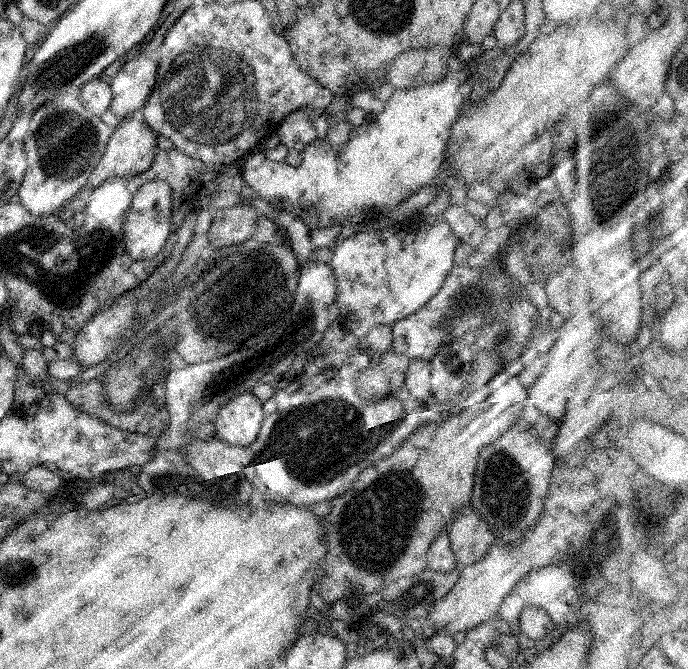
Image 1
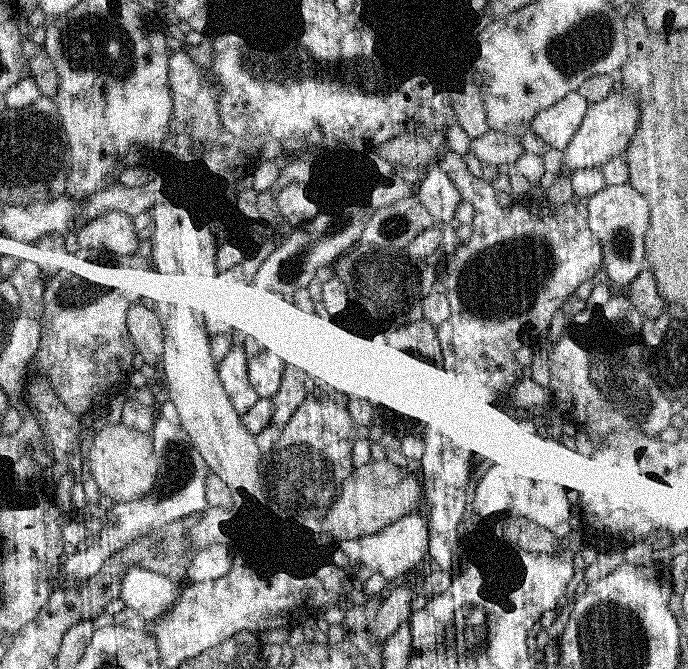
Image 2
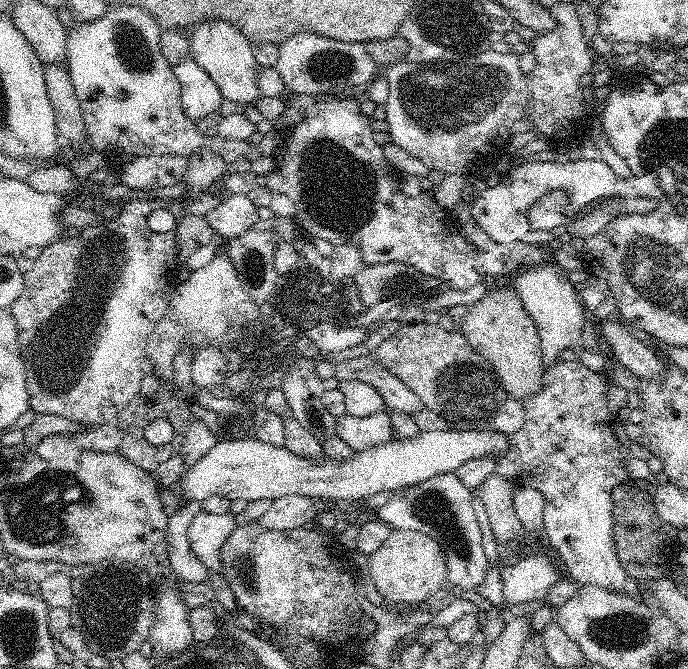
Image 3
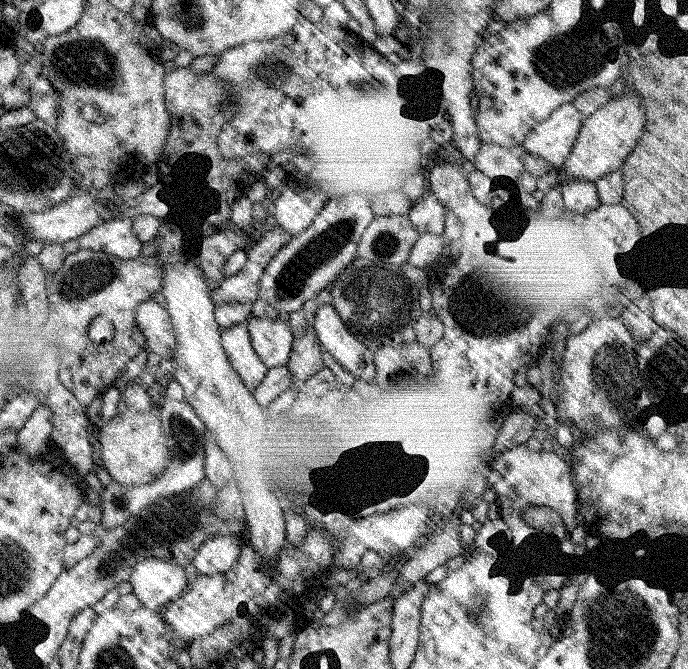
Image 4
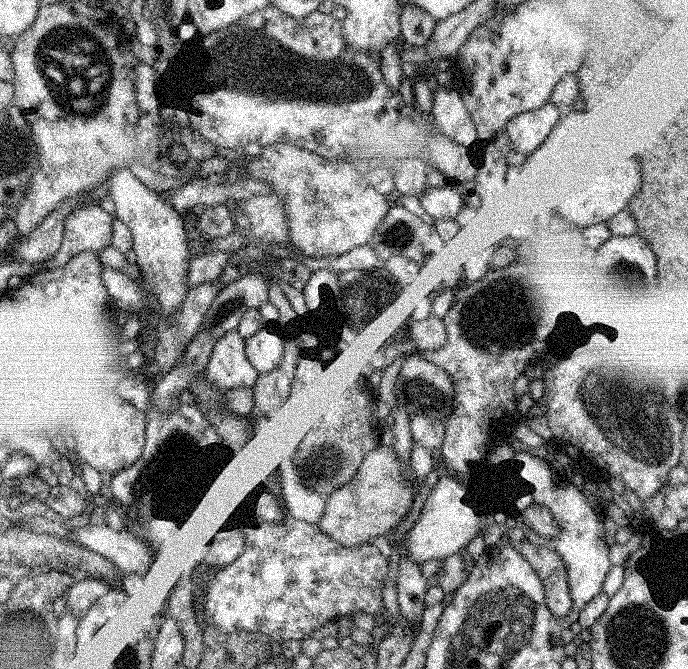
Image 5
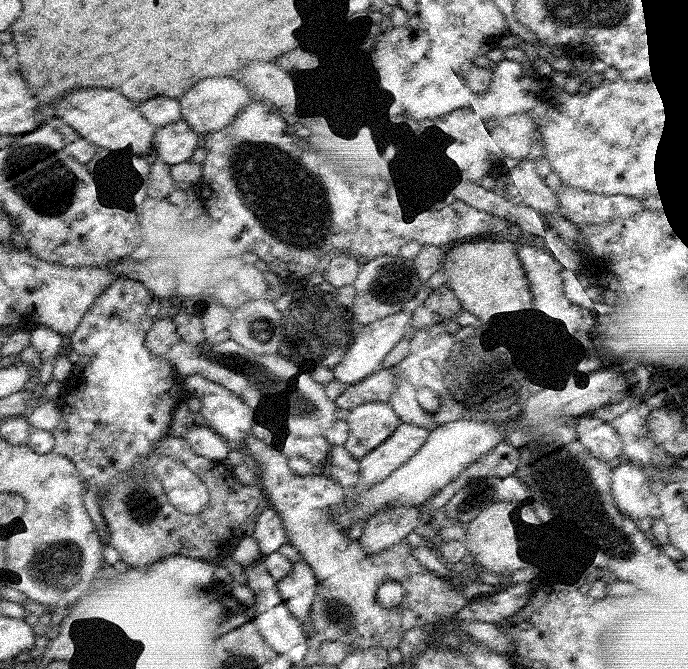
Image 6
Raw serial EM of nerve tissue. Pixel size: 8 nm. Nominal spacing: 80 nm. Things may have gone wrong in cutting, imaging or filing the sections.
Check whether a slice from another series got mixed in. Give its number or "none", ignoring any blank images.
1

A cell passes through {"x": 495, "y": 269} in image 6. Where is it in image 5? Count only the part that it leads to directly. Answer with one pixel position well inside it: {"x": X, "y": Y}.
{"x": 381, "y": 491}

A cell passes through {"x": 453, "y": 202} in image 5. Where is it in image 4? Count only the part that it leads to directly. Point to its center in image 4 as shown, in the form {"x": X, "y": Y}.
{"x": 428, "y": 216}

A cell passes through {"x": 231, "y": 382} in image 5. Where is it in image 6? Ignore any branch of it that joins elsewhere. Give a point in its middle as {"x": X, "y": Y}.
{"x": 406, "y": 439}

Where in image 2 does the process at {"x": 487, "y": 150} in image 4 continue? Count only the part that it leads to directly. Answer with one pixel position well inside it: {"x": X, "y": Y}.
{"x": 496, "y": 150}

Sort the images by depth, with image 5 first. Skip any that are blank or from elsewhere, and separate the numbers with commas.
5, 3, 2, 4, 6

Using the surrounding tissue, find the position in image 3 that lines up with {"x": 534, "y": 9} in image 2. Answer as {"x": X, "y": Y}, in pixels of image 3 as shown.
{"x": 78, "y": 82}

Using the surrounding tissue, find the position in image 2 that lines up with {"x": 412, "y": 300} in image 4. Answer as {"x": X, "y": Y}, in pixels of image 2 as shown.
{"x": 419, "y": 281}

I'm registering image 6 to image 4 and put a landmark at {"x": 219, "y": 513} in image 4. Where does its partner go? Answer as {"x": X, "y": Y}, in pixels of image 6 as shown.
{"x": 552, "y": 447}

